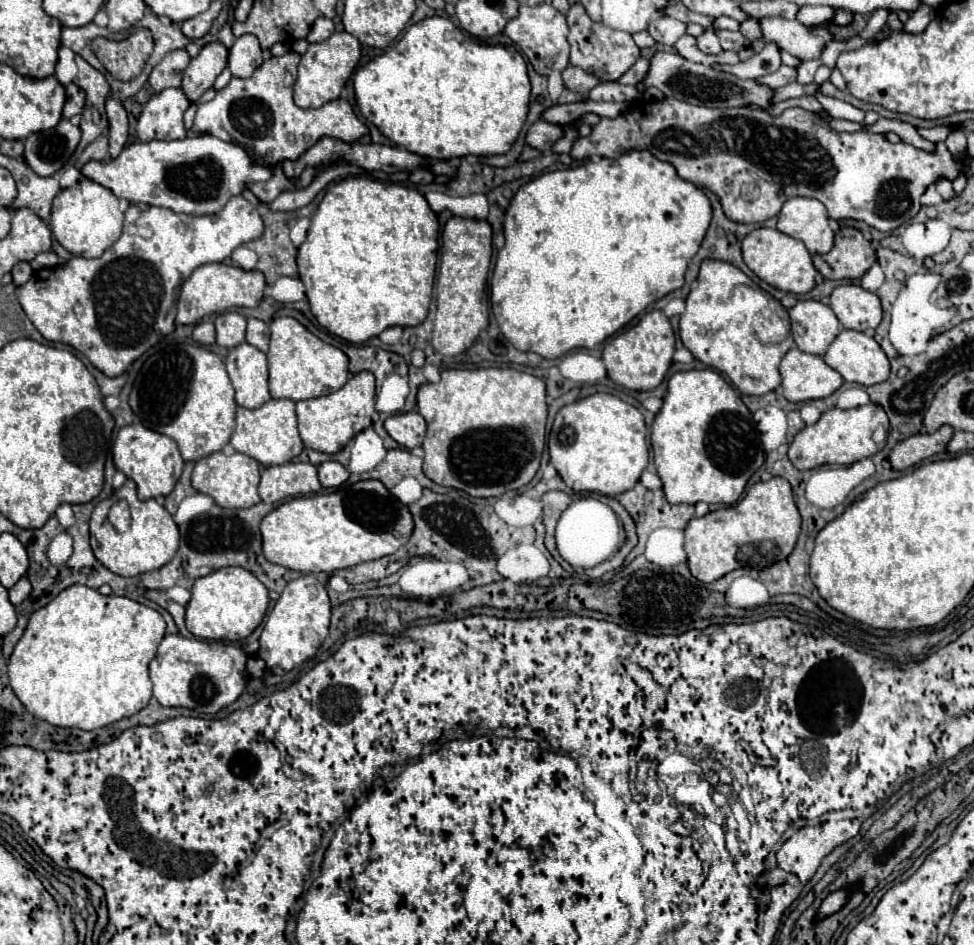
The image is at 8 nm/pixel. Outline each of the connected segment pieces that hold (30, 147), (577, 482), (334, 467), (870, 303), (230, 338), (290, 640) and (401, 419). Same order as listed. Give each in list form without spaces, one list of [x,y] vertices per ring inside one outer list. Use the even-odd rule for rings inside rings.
[[[62,118],[58,126],[34,132],[24,140],[26,144],[24,160],[36,174],[50,176],[66,164],[66,160],[76,150],[78,142],[80,142],[80,128]]]
[[[592,394],[560,408],[548,436],[550,462],[574,492],[616,496],[630,490],[648,464],[644,416],[632,404],[612,394]]]
[[[328,460],[324,464],[318,466],[318,478],[320,478],[320,484],[324,488],[336,488],[340,486],[342,482],[346,482],[348,478],[348,470],[346,466],[342,466],[340,462],[334,462],[334,460]]]
[[[854,284],[834,288],[830,294],[830,308],[844,328],[858,332],[872,332],[882,320],[878,296]]]
[[[226,312],[216,316],[214,320],[216,326],[216,344],[218,346],[238,346],[244,342],[246,336],[246,318],[240,316],[238,312]]]
[[[312,574],[300,576],[286,584],[284,592],[280,594],[272,612],[268,614],[268,620],[260,634],[258,656],[266,662],[266,668],[272,674],[282,676],[316,654],[316,650],[320,648],[328,634],[328,624],[330,624],[330,600],[326,588]]]
[[[418,412],[390,416],[386,418],[384,428],[404,448],[422,446],[422,440],[426,436],[426,420]]]

